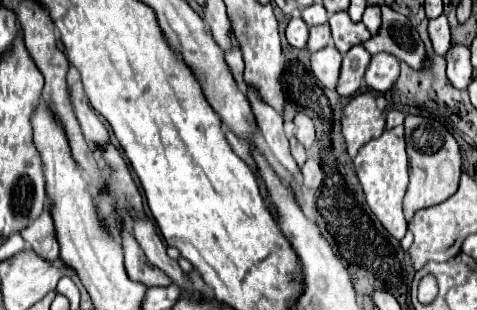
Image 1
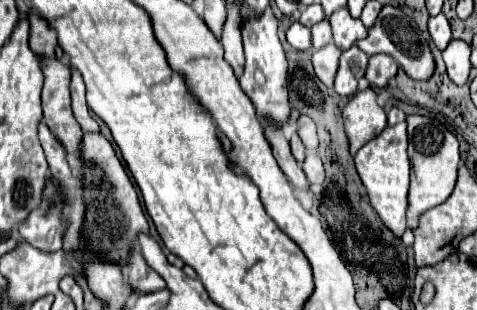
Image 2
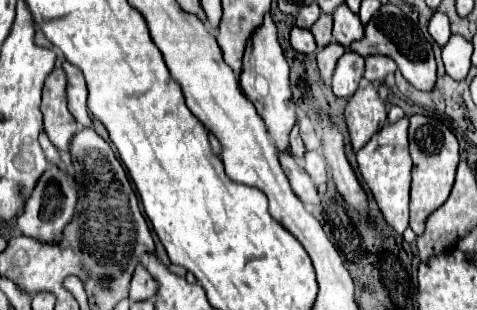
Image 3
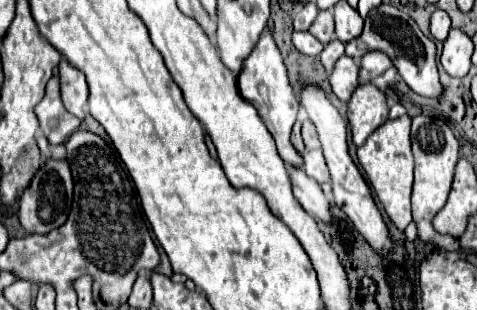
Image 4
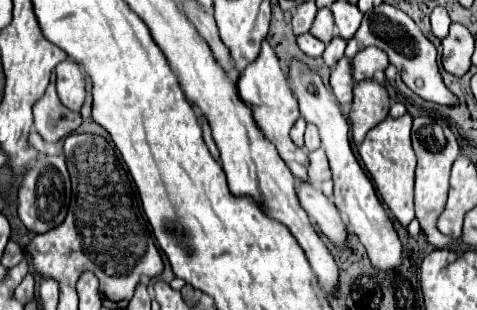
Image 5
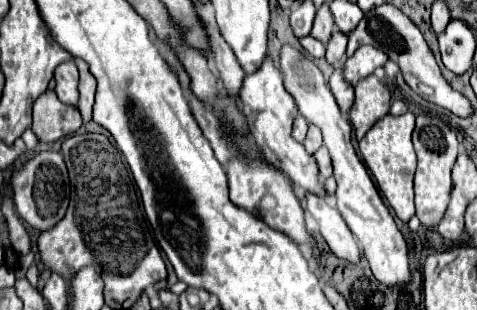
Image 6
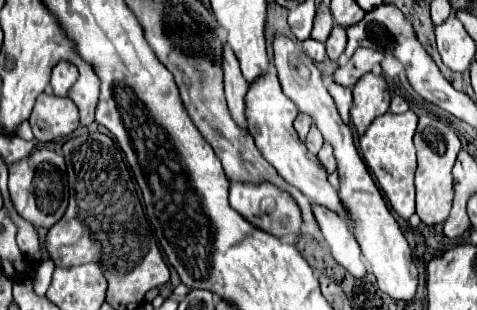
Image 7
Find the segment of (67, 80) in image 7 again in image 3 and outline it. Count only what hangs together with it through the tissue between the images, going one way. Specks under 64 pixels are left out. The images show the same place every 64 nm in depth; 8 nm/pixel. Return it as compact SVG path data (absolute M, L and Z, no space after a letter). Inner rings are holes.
M64 62L62 64L64 72L66 72L66 80L68 80L68 86L66 86L66 98L68 98L68 108L70 108L70 114L78 120L78 124L82 124L84 128L90 128L92 126L92 118L90 118L90 112L86 108L86 84L84 84L84 74Z

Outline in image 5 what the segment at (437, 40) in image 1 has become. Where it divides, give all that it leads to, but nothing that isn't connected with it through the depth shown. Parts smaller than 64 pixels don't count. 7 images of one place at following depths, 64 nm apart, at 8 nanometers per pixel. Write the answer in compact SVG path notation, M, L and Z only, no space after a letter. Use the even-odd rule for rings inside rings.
M436 6L432 12L432 32L438 38L444 38L448 34L448 26L450 26L450 16L446 12L446 8Z

